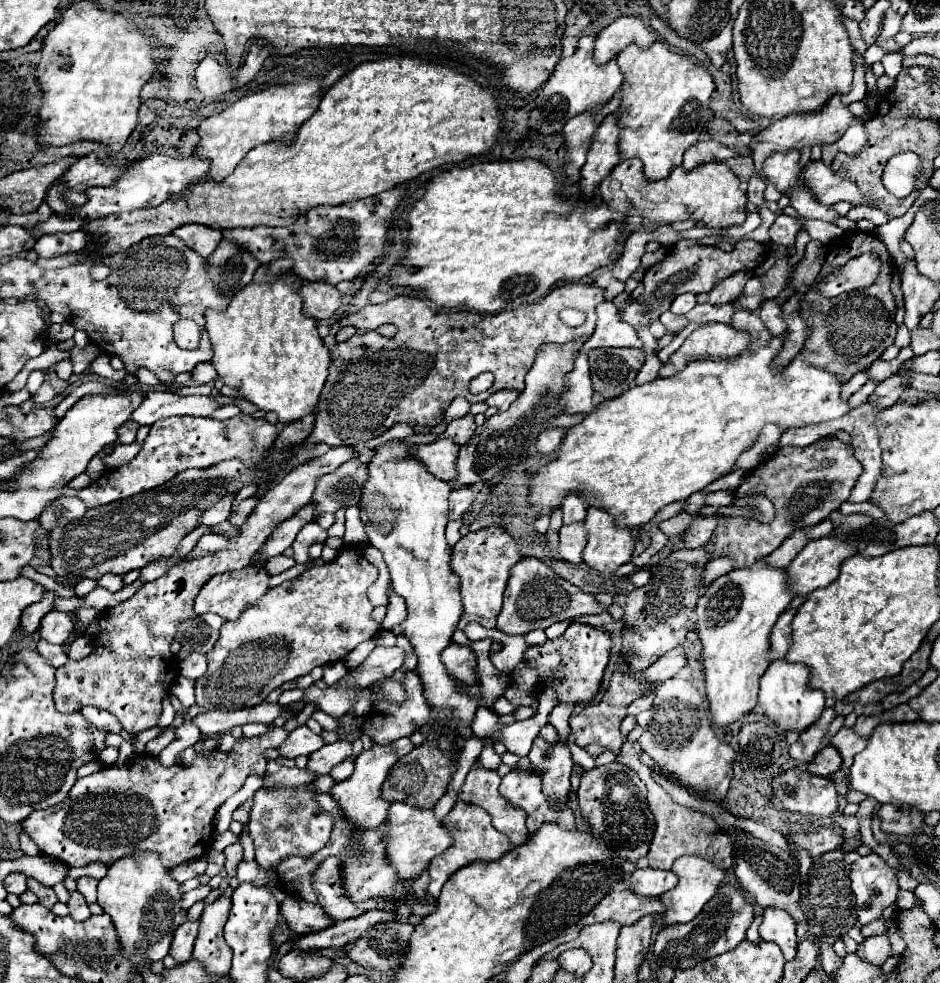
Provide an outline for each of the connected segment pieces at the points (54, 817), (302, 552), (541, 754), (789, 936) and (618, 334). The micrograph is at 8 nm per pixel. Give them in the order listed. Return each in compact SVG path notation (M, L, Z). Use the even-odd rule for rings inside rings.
M273 726L271 732L259 736L259 738L239 738L231 752L219 752L215 754L215 762L209 762L201 754L197 754L193 766L161 766L155 758L135 758L133 762L117 768L107 766L99 772L79 778L75 786L71 788L65 802L53 808L35 810L35 814L29 814L23 822L23 830L35 840L41 854L53 856L67 866L87 866L91 862L101 862L105 866L111 866L111 862L119 860L121 856L133 854L137 850L155 850L161 854L163 864L169 868L175 868L187 860L201 858L209 850L209 842L213 840L213 818L217 808L231 798L245 782L249 772L265 774L267 758L265 752L269 748L279 748L285 738L289 736L289 730Z
M309 522L307 526L301 528L301 532L297 534L297 538L293 542L293 550L295 550L293 558L299 564L307 562L309 560L309 554L307 554L309 546L311 544L325 544L325 540L327 540L327 530L323 530L317 522Z
M537 736L527 758L531 766L541 772L543 788L547 794L551 794L551 798L563 798L563 802L567 802L571 788L569 776L573 768L573 758L567 744L561 742L561 738L549 744L545 738Z
M765 908L763 922L759 924L759 934L763 940L775 942L786 961L795 958L799 940L795 934L795 920L787 912L779 908Z
M603 302L597 306L597 326L593 336L583 344L583 350L607 348L607 346L625 346L625 348L641 348L641 340L637 338L633 326L621 320L619 310L613 302Z

